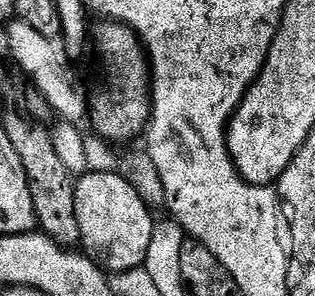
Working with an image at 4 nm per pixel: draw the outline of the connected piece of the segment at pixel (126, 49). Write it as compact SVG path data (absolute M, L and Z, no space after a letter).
M106 18L98 21L100 24L93 28L93 48L99 55L99 64L107 75L107 89L99 92L89 100L89 124L95 127L94 135L106 142L113 140L135 140L147 131L151 120L151 61L147 58L147 50L143 47L139 36L133 29L115 20Z

